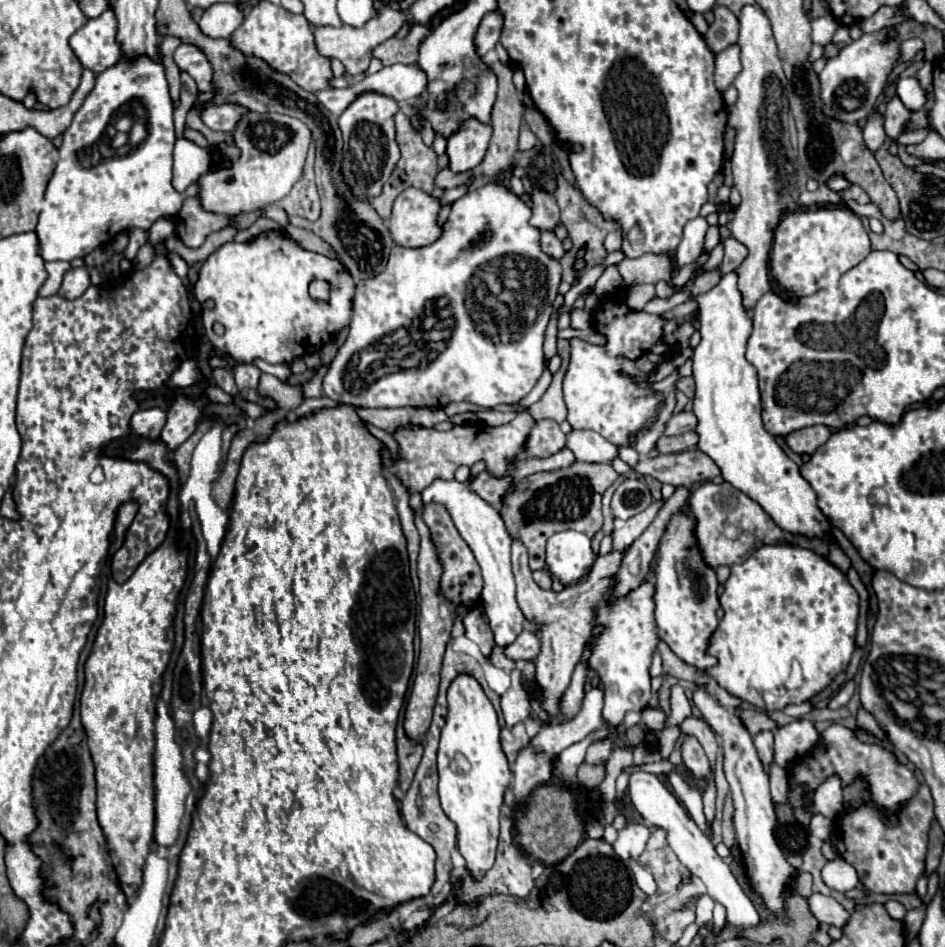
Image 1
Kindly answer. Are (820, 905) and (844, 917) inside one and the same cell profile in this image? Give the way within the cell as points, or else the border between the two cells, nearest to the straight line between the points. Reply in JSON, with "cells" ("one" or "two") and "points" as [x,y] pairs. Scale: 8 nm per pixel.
{"cells":"one","points":[[832,906]]}

